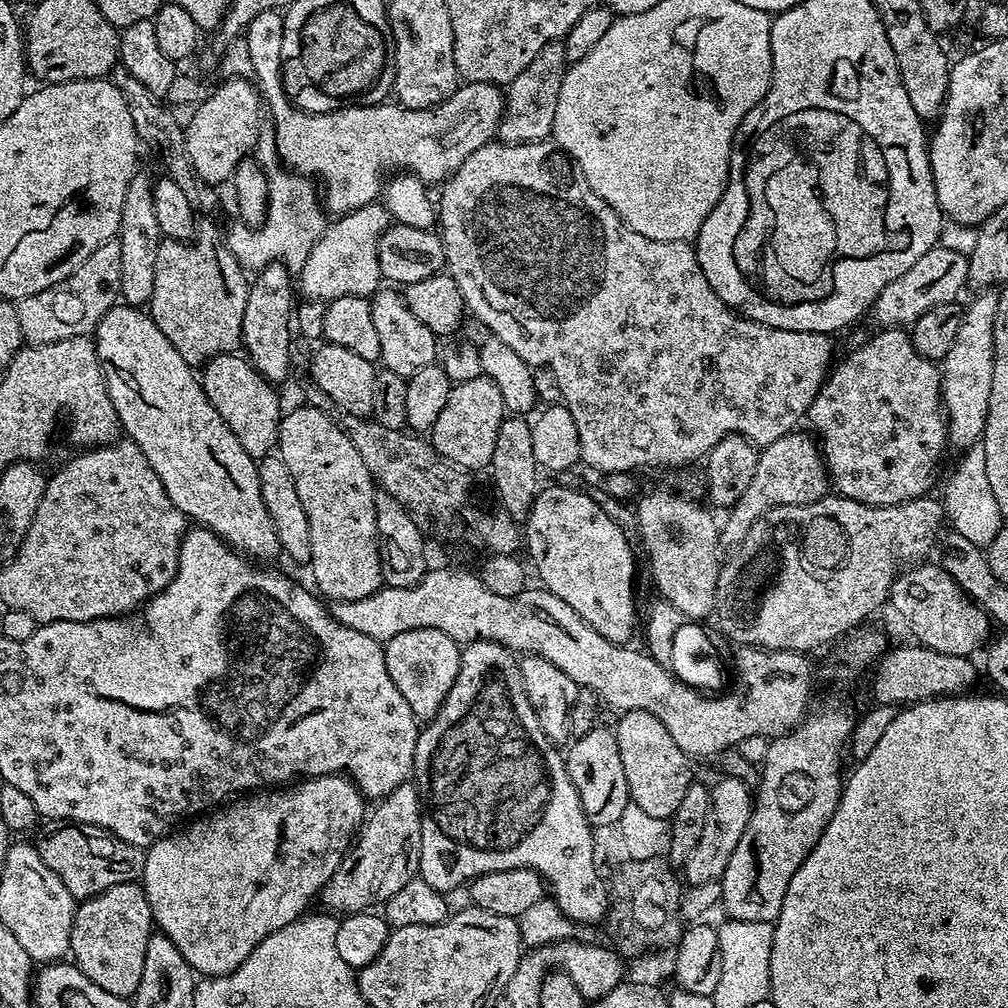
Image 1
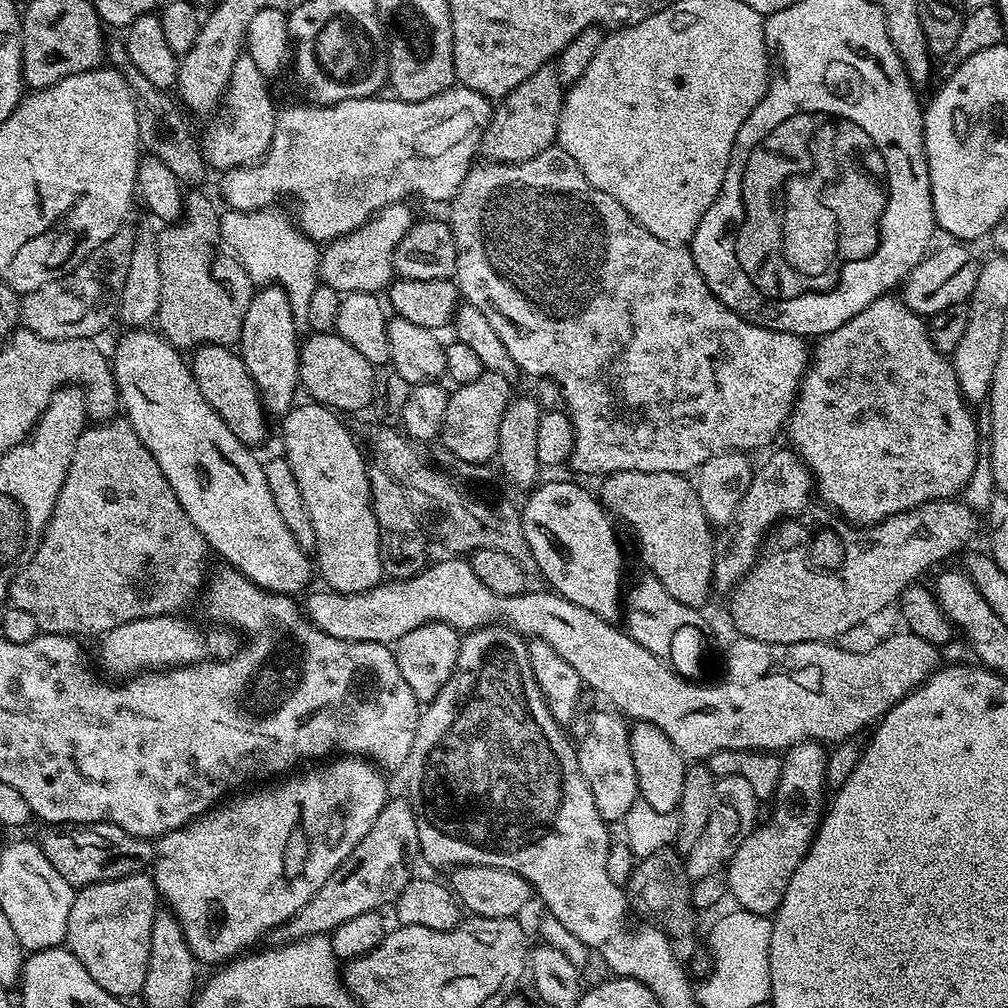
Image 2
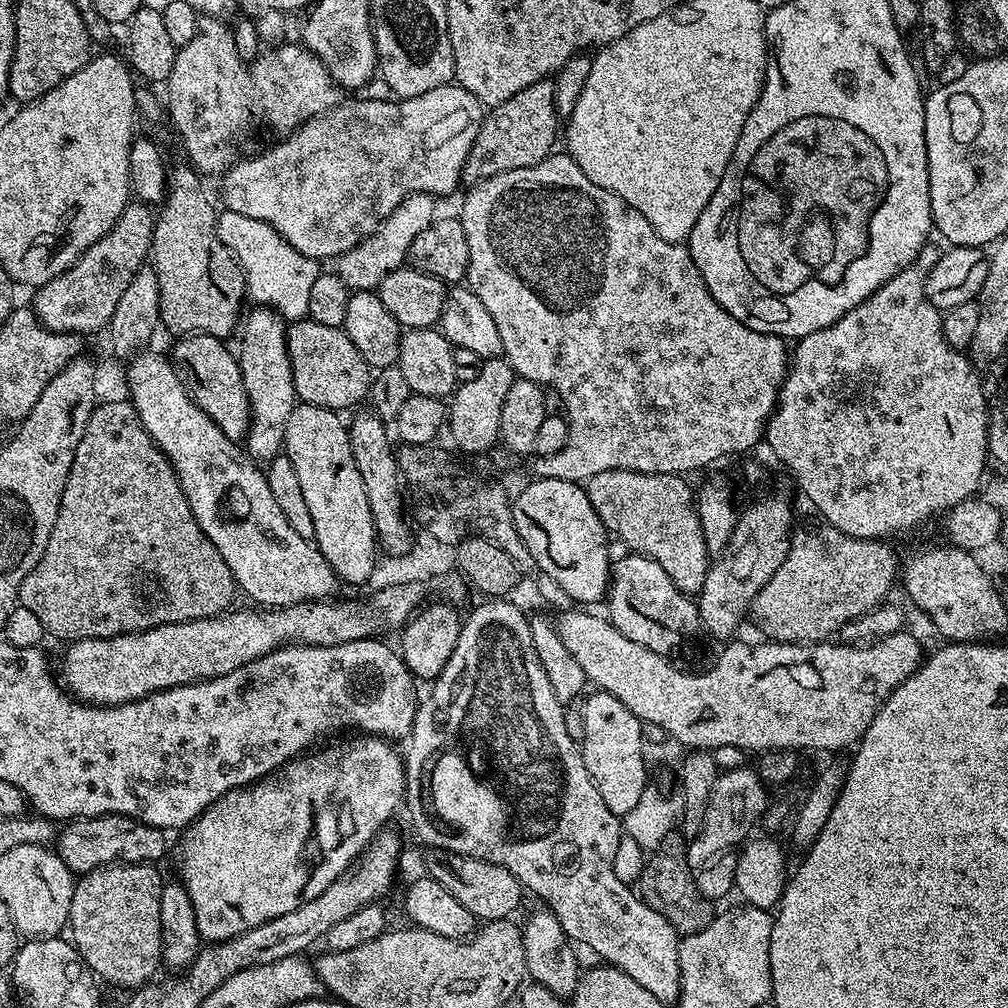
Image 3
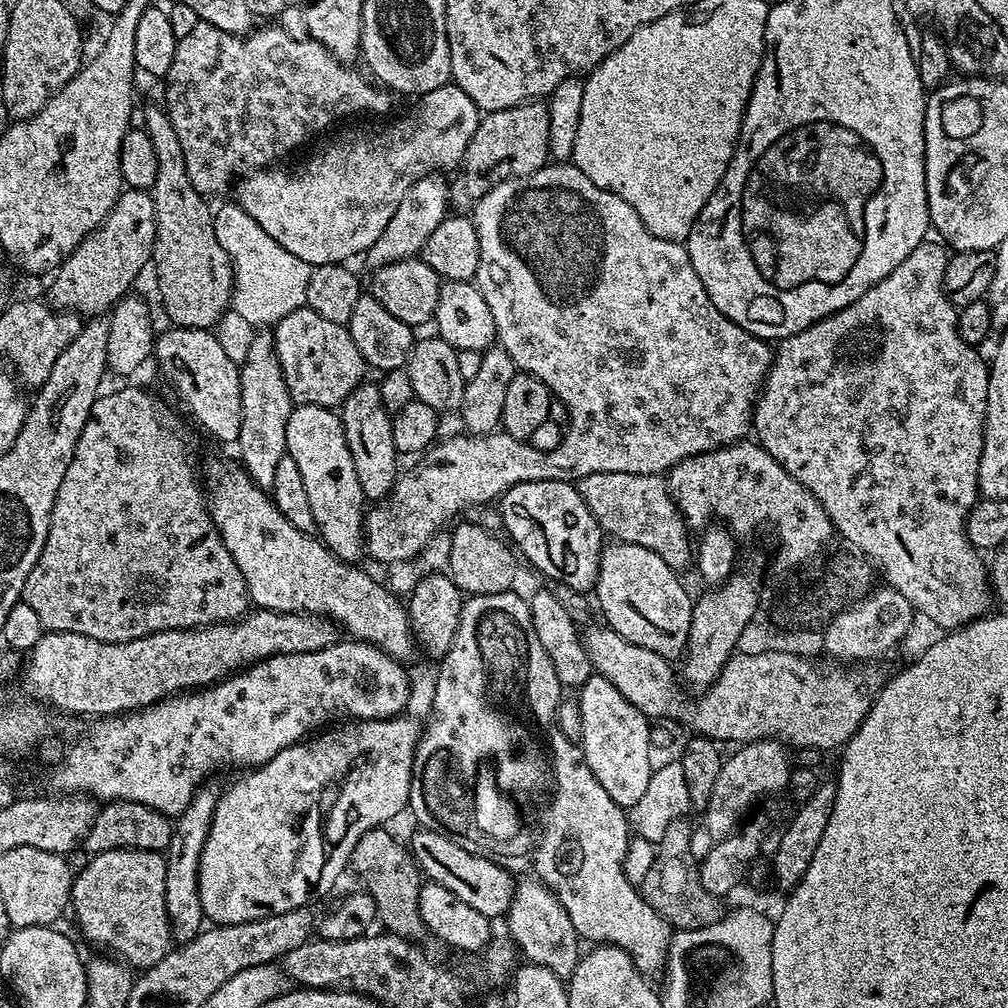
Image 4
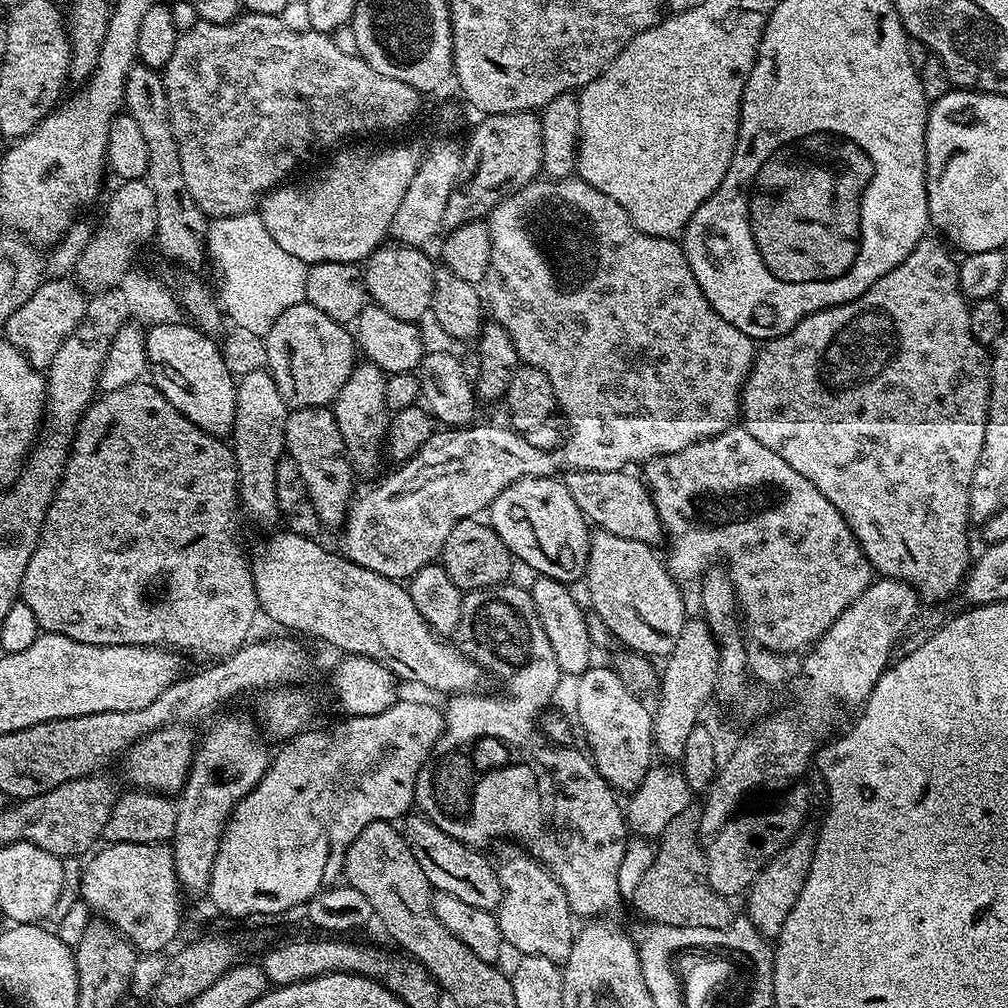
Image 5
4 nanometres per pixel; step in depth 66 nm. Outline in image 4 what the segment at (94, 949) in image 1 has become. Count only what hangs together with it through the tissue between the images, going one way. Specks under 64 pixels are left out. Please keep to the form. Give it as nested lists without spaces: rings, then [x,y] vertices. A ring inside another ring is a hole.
[[[112,848],[108,852],[95,853],[91,859],[92,861],[90,861],[81,872],[79,869],[79,871],[75,873],[72,881],[70,912],[76,915],[76,924],[80,927],[81,934],[96,947],[96,950],[103,950],[105,953],[119,958],[133,970],[153,968],[158,962],[162,962],[162,958],[166,958],[166,954],[174,944],[172,939],[172,927],[168,921],[168,915],[166,914],[166,862],[164,861],[164,856],[161,855],[161,853],[142,850],[141,848]]]

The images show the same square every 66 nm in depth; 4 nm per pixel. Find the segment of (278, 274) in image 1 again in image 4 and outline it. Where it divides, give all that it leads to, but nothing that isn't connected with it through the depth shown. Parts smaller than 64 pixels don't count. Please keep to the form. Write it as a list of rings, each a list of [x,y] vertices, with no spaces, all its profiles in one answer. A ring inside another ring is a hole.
[[[260,330],[248,344],[244,352],[244,360],[240,364],[240,385],[242,386],[242,430],[238,434],[235,447],[240,448],[239,463],[248,477],[265,490],[274,486],[274,474],[278,461],[288,450],[286,446],[286,422],[290,422],[290,414],[294,401],[286,386],[286,378],[282,374],[282,366],[278,362],[276,341],[273,333]]]

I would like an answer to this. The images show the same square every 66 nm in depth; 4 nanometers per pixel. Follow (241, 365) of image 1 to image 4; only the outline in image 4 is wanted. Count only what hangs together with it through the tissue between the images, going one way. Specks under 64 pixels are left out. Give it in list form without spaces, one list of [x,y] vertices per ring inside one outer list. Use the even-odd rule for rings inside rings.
[[[175,326],[169,327],[169,332],[164,332],[155,337],[154,340],[154,360],[160,363],[160,372],[165,376],[166,379],[172,383],[172,388],[174,391],[180,395],[180,400],[182,403],[188,407],[188,412],[213,436],[216,440],[221,440],[224,444],[229,444],[229,446],[235,445],[238,434],[242,430],[242,386],[240,385],[240,364],[237,361],[232,361],[232,356],[230,353],[224,349],[224,344],[215,336],[215,331],[209,330],[207,328],[177,328]]]

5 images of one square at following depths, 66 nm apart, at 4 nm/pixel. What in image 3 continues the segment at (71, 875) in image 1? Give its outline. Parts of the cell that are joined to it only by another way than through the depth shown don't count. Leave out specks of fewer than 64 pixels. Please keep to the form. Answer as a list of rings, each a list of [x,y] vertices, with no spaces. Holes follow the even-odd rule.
[[[93,816],[69,823],[54,841],[54,851],[74,874],[92,872],[107,864],[151,864],[160,862],[168,852],[165,829],[143,824],[128,816]]]

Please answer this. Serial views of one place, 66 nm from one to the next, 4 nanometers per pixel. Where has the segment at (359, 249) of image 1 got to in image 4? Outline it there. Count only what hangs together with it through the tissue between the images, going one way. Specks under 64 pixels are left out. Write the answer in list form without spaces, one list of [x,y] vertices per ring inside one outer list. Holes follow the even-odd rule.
[[[440,174],[424,176],[418,182],[414,182],[414,186],[410,186],[402,202],[398,202],[398,210],[394,210],[394,218],[386,222],[386,230],[378,234],[378,242],[374,242],[374,246],[370,246],[366,253],[366,259],[372,263],[373,269],[386,266],[390,262],[411,260],[417,254],[423,253],[426,238],[430,238],[434,230],[438,230],[438,226],[450,212],[449,181],[443,180],[442,177],[443,175]]]

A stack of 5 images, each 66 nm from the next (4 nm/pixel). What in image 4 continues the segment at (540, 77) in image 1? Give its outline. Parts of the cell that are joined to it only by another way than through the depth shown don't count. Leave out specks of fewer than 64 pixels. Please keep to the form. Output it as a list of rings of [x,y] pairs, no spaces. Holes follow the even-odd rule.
[[[543,99],[527,100],[524,104],[510,106],[506,110],[481,115],[478,130],[466,146],[466,154],[460,159],[448,185],[448,198],[457,213],[464,214],[475,208],[477,202],[496,184],[513,180],[549,163],[550,114]]]

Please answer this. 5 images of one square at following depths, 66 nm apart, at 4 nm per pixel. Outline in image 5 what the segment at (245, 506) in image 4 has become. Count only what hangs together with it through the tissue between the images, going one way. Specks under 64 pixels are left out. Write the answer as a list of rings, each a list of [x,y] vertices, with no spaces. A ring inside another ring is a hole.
[[[280,530],[265,542],[264,556],[251,557],[256,602],[263,615],[265,612],[274,623],[292,632],[325,640],[340,654],[370,658],[386,666],[397,681],[409,680],[447,694],[481,691],[485,669],[429,628],[401,581],[374,574],[366,566],[345,560],[339,551],[327,552],[316,543],[320,542],[311,536]]]

